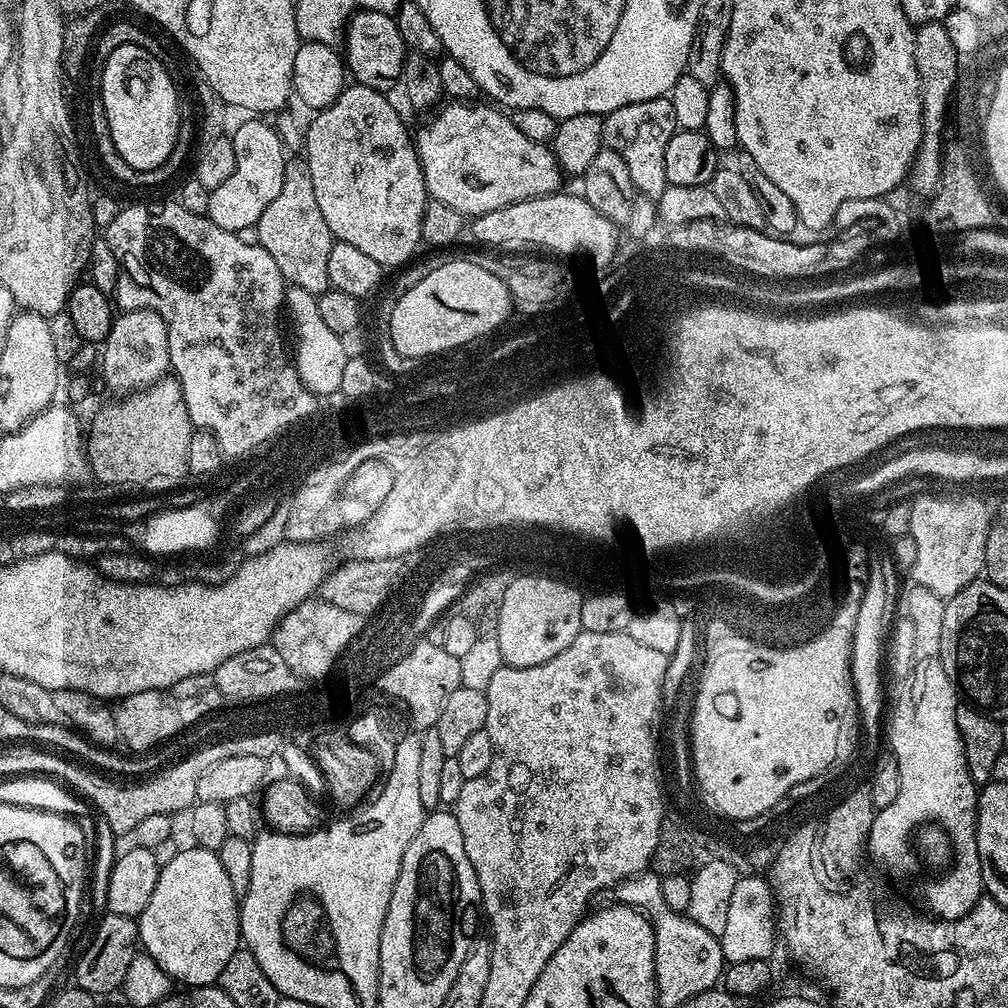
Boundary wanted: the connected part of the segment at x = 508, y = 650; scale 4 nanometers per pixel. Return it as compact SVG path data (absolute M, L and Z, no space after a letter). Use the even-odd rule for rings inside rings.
M550 576L546 580L530 578L512 584L512 590L508 592L508 600L504 600L504 620L499 620L499 627L495 634L498 646L501 647L501 658L507 667L525 668L550 662L554 654L562 654L562 650L566 650L566 646L574 642L574 638L582 630L580 627L582 596L581 593L576 593L567 582L567 579Z

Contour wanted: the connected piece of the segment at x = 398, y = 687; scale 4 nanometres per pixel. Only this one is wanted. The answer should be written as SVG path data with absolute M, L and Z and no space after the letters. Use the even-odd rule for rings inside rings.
M421 647L409 655L408 660L399 663L388 675L384 675L383 687L392 689L392 698L408 707L411 727L416 730L434 728L442 718L442 706L446 706L449 692L458 690L460 683L460 661L454 654L446 654L444 648Z

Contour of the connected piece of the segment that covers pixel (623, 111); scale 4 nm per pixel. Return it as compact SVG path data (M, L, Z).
M668 96L650 98L646 102L630 102L630 106L622 106L618 110L607 113L603 117L602 138L604 147L614 150L622 158L622 162L628 171L628 177L632 180L633 189L639 195L659 201L661 194L669 187L666 178L666 142L678 131L674 118L674 106Z

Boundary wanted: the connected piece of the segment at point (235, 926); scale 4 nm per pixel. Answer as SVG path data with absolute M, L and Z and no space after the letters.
M189 846L185 852L180 852L177 856L172 856L167 861L163 861L160 873L158 874L158 882L154 886L154 894L150 894L150 902L146 902L146 906L138 917L138 944L141 949L156 963L158 967L173 981L181 980L181 985L191 986L194 988L203 988L212 986L219 981L222 974L222 966L226 966L226 962L230 962L230 958L234 958L236 952L241 951L242 941L240 938L240 905L234 886L227 876L226 870L222 870L222 862L219 855L205 848L197 848Z

